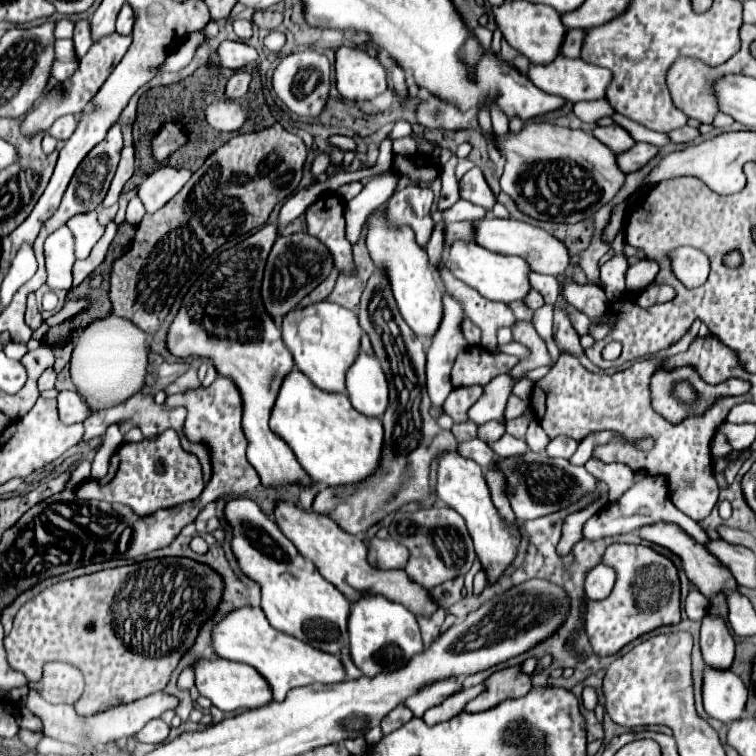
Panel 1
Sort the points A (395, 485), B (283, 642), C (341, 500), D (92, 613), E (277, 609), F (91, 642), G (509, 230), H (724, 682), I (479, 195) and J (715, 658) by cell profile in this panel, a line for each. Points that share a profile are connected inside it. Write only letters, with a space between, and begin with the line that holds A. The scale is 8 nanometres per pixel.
A C
B
D F
E
G
H
I
J

